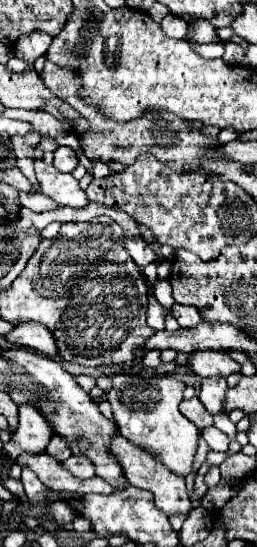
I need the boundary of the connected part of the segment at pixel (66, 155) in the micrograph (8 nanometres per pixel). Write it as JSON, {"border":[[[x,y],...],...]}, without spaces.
{"border":[[[69,146],[57,148],[53,156],[55,156],[55,158],[53,158],[53,166],[55,166],[59,172],[71,172],[71,170],[77,166],[77,162],[79,162],[77,156],[75,156],[75,152],[73,152]]]}

